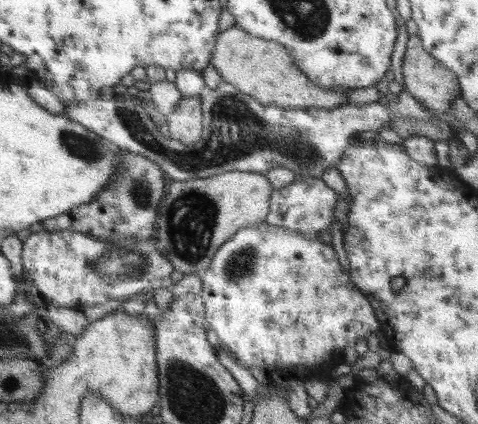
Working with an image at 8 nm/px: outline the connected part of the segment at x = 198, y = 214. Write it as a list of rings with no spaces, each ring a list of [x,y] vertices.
[[[238,170],[211,178],[175,181],[158,204],[154,234],[158,253],[178,272],[201,274],[210,266],[218,248],[236,231],[263,223],[272,192],[264,174]]]

